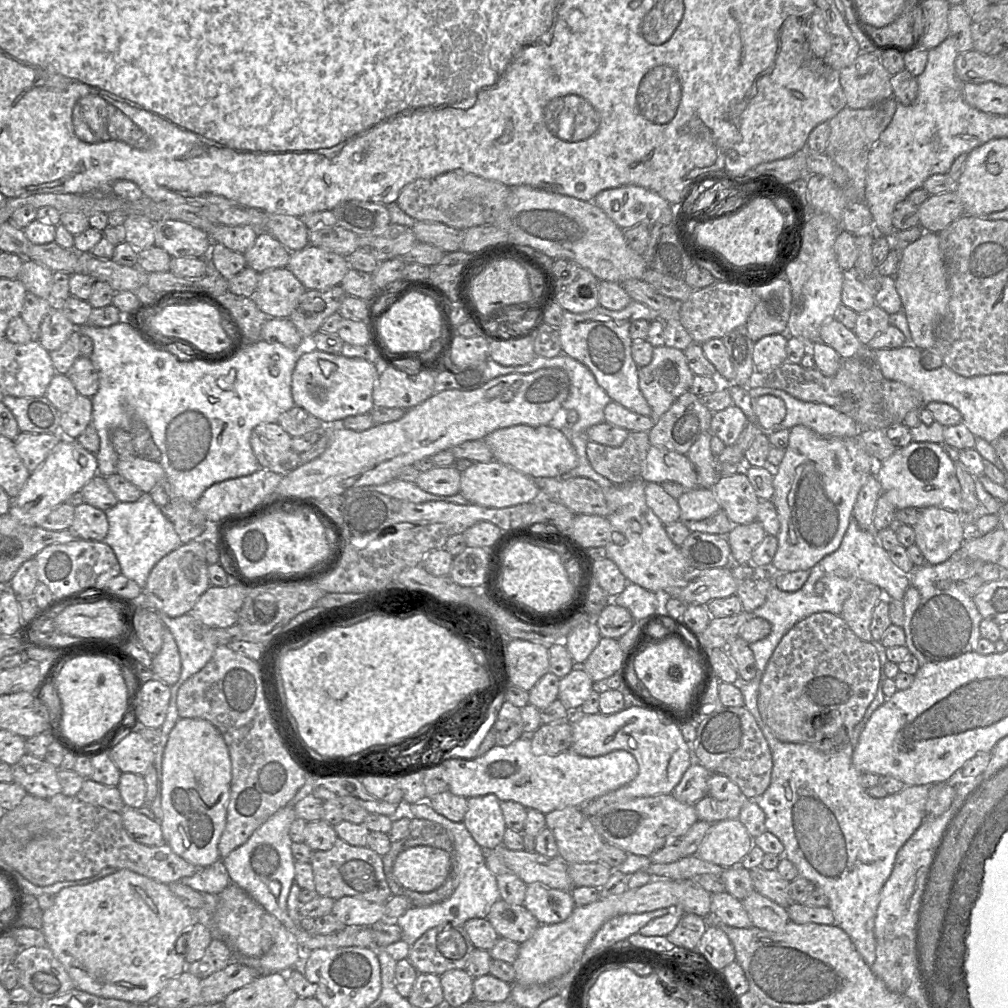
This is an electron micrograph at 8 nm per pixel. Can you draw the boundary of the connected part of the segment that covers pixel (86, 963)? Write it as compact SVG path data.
M121 869L87 885L63 888L55 896L54 904L44 911L42 931L45 936L46 946L62 963L76 988L102 998L124 1000L130 1004L151 1004L153 1006L153 1001L167 983L187 970L185 955L177 953L175 945L180 935L186 932L194 924L194 921L193 911L173 894L169 885L160 883L131 870Z

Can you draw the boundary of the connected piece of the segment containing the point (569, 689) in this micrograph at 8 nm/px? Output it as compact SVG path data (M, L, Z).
M575 666L566 676L560 678L558 699L570 713L579 710L595 688L595 683L580 666Z

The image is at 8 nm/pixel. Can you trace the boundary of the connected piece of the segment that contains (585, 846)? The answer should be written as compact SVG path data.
M567 806L545 814L557 842L558 856L568 864L598 862L604 840L580 807Z

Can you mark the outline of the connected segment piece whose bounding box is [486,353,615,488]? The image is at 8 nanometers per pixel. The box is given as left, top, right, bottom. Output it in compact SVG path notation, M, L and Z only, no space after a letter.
M563 353L553 358L536 356L530 363L523 366L506 367L496 363L492 359L488 359L486 363L490 372L490 379L508 374L530 374L543 368L559 368L565 371L570 380L570 387L568 397L562 404L562 412L575 410L578 413L577 422L575 422L572 426L565 426L567 437L574 447L577 455L578 465L562 477L586 477L595 481L602 488L610 488L615 485L592 468L586 454L586 446L589 442L587 430L594 425L605 422L604 409L612 401L612 399L599 386L594 375L585 365Z

